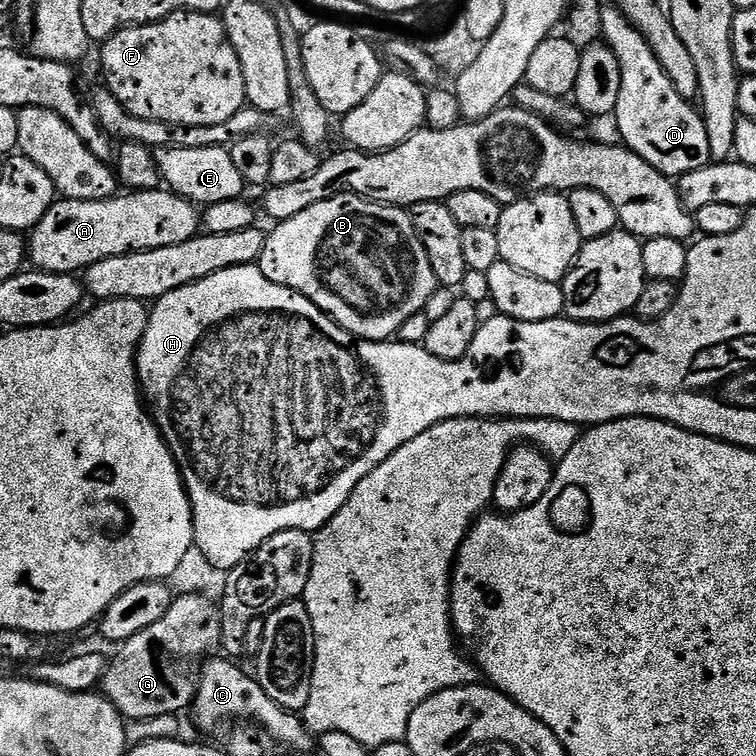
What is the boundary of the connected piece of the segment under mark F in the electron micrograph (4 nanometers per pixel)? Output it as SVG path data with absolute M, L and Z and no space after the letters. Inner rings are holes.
M191 10L175 12L153 24L123 28L103 41L101 48L104 48L100 52L100 64L105 72L103 83L126 111L138 118L182 126L218 126L218 122L226 122L226 118L246 107L248 95L242 78L242 62L234 54L234 46L219 15Z

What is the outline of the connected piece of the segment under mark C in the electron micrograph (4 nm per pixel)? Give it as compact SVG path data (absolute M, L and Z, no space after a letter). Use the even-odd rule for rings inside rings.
M208 658L203 661L204 669L198 672L196 682L196 696L192 699L190 715L196 719L196 724L204 732L212 732L223 720L236 720L232 722L251 722L259 726L273 741L285 744L288 748L297 748L304 752L308 747L313 747L314 740L304 721L297 713L287 712L262 686L257 682L255 675L243 672L239 663L228 658Z

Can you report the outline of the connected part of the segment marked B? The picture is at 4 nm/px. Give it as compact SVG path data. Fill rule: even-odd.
M345 194L330 198L326 202L318 202L314 206L310 206L310 210L302 210L302 214L294 214L294 218L279 221L273 228L276 229L273 232L269 231L264 237L264 249L258 261L260 272L266 278L270 278L270 282L274 282L278 286L286 286L290 290L302 294L310 302L314 302L314 306L318 306L318 310L326 313L338 327L345 328L357 340L391 341L399 333L402 322L406 322L406 318L414 318L414 314L424 311L430 294L434 294L434 290L438 286L434 266L430 266L430 258L426 254L426 246L422 246L422 242L414 230L412 217L403 207L375 204L373 200L367 200L364 196Z

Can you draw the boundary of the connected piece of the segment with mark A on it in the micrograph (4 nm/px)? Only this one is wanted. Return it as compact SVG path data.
M171 190L129 191L124 195L128 196L117 194L111 200L57 199L31 229L26 244L31 267L41 272L76 274L94 262L102 262L102 258L178 246L178 242L186 242L201 231L197 205Z

